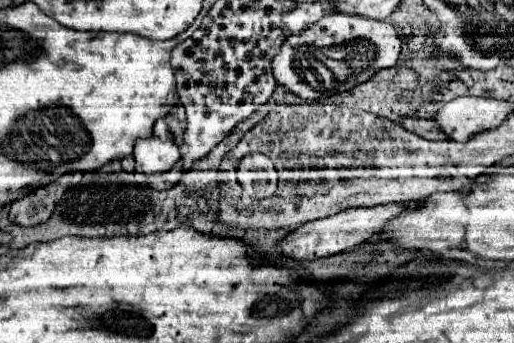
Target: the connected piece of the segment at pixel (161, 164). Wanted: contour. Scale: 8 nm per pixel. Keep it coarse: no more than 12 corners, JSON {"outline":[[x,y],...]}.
{"outline":[[152,135],[136,141],[138,173],[164,173],[180,159],[178,145]]}

